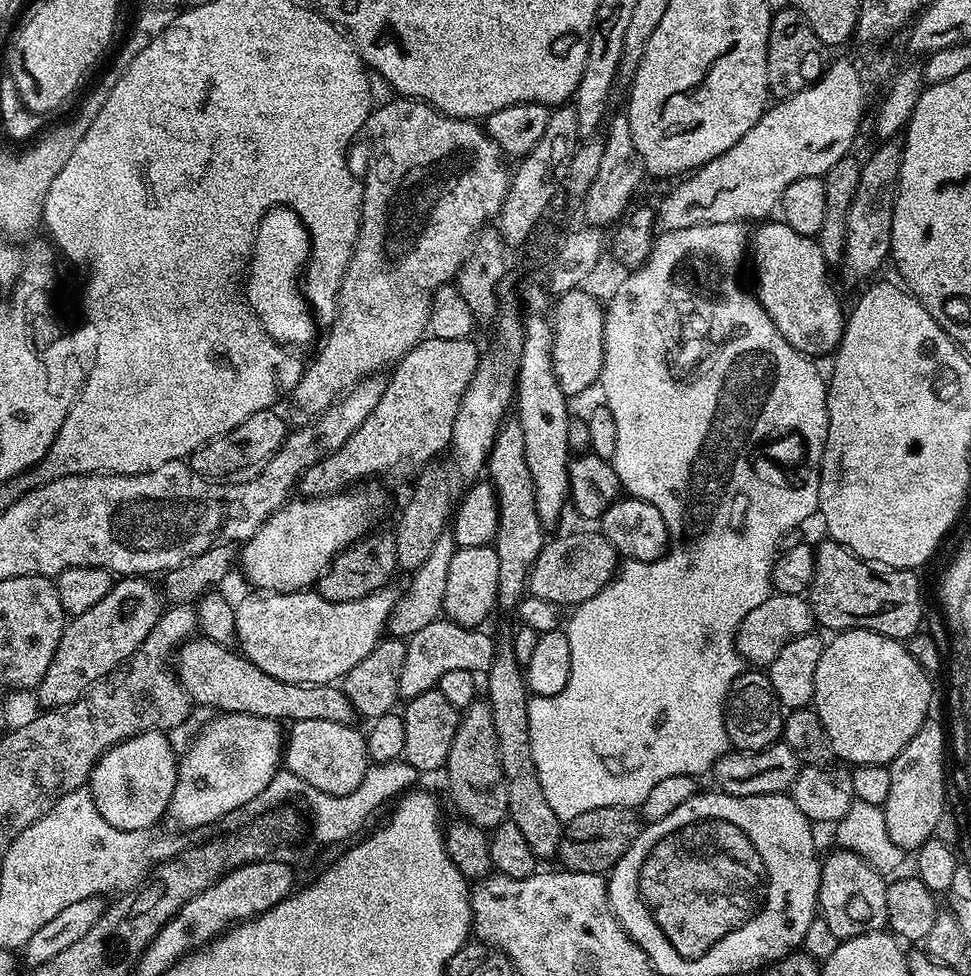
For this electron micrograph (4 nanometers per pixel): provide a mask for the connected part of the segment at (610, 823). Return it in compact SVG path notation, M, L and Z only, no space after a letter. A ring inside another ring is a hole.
M602 806L593 812L583 812L567 821L560 838L558 860L569 872L611 872L626 850L638 838L642 827L642 817L635 808L622 806Z

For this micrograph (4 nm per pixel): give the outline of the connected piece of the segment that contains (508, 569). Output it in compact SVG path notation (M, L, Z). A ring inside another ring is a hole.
M508 418L500 425L494 446L488 455L486 476L496 493L498 526L494 547L498 554L498 594L496 603L502 609L515 609L526 595L528 575L546 542L546 526L538 518L534 498L534 478L526 466L526 446L522 446L519 419Z

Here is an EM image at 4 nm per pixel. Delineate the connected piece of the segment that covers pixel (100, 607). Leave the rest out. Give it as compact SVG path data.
M142 576L117 579L106 594L106 598L102 598L102 602L90 606L90 610L86 610L86 614L73 616L65 623L64 633L58 642L58 650L54 650L54 658L50 662L50 666L46 666L46 674L42 674L42 682L34 690L34 696L41 704L39 706L41 709L66 708L73 704L93 684L98 683L103 676L111 674L119 664L131 658L140 649L142 642L154 630L161 612L166 607L161 589L157 585L155 588L150 581L151 579Z

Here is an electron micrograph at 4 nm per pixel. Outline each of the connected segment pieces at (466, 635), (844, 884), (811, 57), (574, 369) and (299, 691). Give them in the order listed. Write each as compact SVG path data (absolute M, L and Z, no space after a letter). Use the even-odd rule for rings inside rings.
M441 618L422 626L407 641L408 653L400 679L400 694L405 701L413 700L418 694L431 692L439 685L442 674L450 670L466 670L473 674L487 673L496 653L497 641L491 640L484 630L473 630L455 624L453 620Z
M841 847L835 851L829 856L825 855L820 866L818 912L822 920L824 916L829 934L836 936L837 941L842 941L862 934L885 931L888 922L886 880L864 861L867 859L861 853Z
M791 6L773 11L768 35L768 53L766 54L766 74L768 75L768 91L773 97L783 98L798 94L798 90L806 90L824 73L830 63L826 45L810 30L810 22L802 18L797 8Z
M583 287L563 293L554 304L554 335L552 338L552 361L558 386L562 386L565 396L575 398L588 387L595 385L604 365L604 313L605 305L600 304L584 292Z
M205 638L185 640L174 656L174 671L193 705L210 707L217 713L241 712L277 722L321 720L352 724L357 719L350 698L336 684L295 684L270 678L239 651Z

